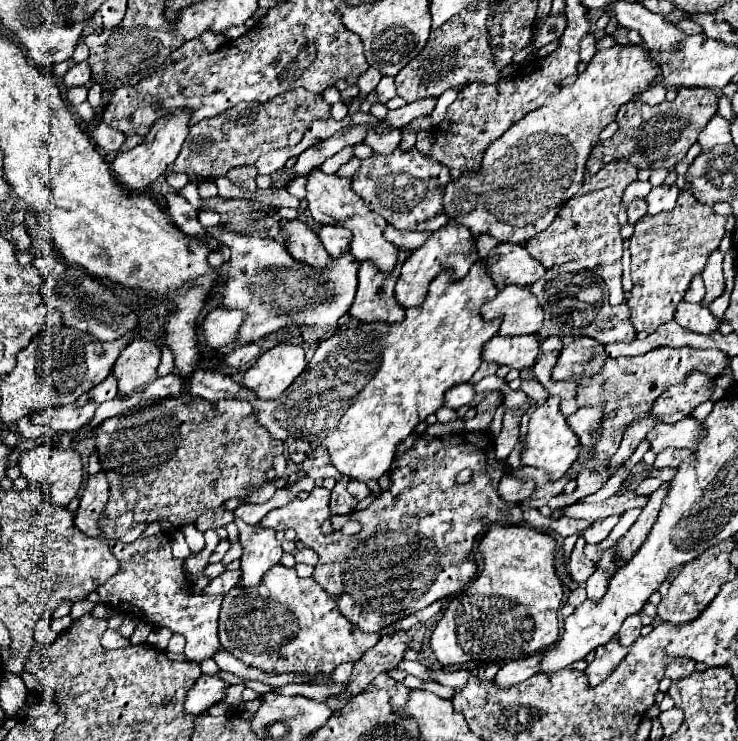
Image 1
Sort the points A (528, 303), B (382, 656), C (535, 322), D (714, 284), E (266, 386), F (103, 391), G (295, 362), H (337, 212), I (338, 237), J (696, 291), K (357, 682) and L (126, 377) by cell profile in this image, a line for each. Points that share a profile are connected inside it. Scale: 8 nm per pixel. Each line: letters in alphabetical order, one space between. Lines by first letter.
A C
B K
D
E G
F
H
I
J
L

